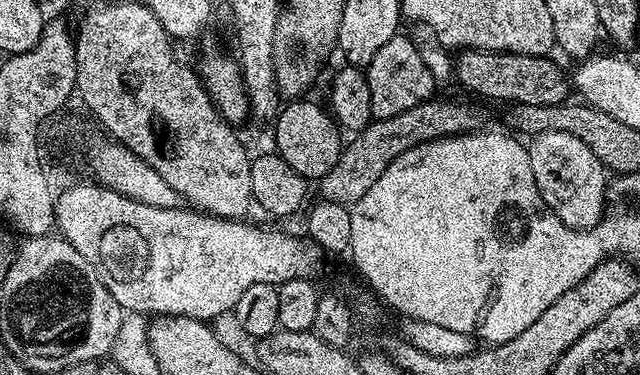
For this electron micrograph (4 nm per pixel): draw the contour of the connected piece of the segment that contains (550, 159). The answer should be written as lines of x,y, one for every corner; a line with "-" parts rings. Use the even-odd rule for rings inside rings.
551,131
532,136
527,150
533,167
533,179
541,191
541,199
565,223
574,229
592,229
605,216
603,200
609,193
608,170
576,135

